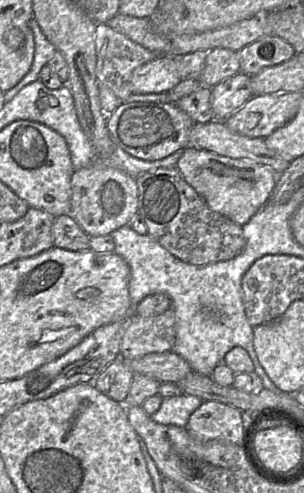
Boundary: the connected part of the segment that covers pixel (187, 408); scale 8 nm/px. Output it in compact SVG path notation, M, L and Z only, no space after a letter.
M190 394L163 398L160 408L151 418L159 424L186 427L191 414L202 402L201 398Z

